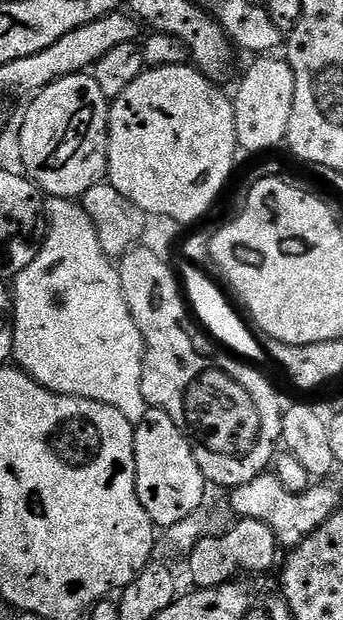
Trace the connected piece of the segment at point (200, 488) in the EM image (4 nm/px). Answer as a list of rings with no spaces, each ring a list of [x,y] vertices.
[[[161,409],[147,410],[144,421],[134,429],[134,456],[136,457],[136,489],[140,505],[148,513],[155,528],[165,529],[184,521],[207,498],[208,484],[196,465],[185,433]]]

